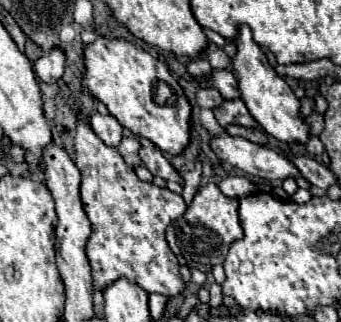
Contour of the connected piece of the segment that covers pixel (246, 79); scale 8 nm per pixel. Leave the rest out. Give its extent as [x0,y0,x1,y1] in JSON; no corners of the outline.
[233,27,309,143]

